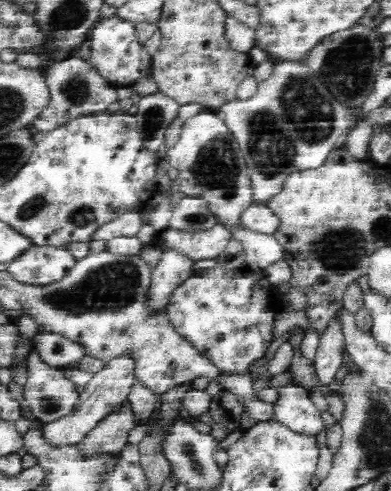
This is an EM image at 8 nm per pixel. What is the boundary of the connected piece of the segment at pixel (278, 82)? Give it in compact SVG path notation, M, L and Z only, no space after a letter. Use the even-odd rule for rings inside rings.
M273 59L273 75L258 83L257 91L247 99L235 98L228 101L212 112L222 118L232 136L240 145L243 159L251 178L252 200L255 204L267 204L278 193L283 191L287 177L295 172L315 170L325 164L327 156L333 150L335 142L341 135L353 127L363 111L361 108L351 108L337 101L337 98L315 76L308 72L308 67L300 61L283 61Z

